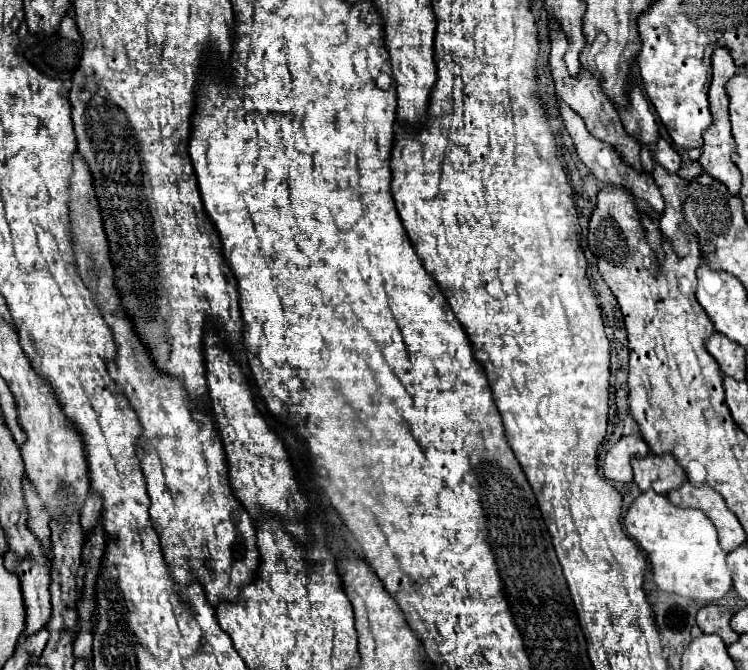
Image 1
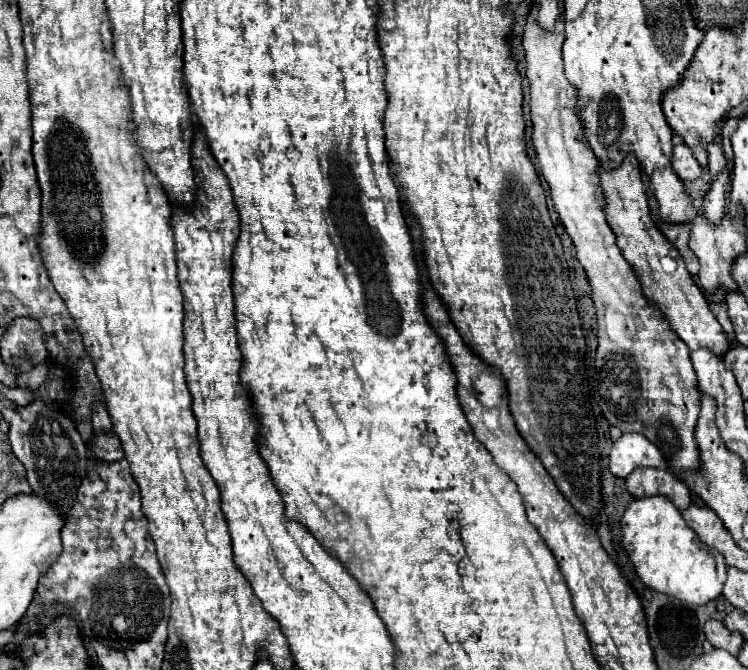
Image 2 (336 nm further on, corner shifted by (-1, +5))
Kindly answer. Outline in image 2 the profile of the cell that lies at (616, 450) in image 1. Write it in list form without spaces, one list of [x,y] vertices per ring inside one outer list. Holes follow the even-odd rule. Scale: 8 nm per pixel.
[[[626,433],[622,435],[610,451],[610,473],[616,477],[628,477],[638,467],[652,467],[662,469],[666,467],[666,459],[662,451],[654,443],[650,443],[640,433]]]

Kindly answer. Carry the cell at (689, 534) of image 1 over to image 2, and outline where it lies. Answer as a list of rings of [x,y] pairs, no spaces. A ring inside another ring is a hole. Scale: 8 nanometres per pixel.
[[[668,497],[634,499],[624,511],[620,525],[624,549],[636,575],[646,587],[692,605],[706,605],[722,593],[722,585],[726,581],[724,557],[692,533],[682,519],[682,513]]]

